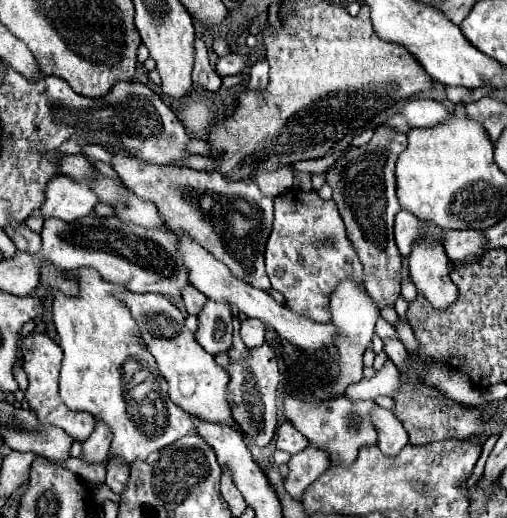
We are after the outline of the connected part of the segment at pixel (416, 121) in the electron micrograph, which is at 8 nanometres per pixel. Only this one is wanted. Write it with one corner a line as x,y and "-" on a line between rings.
409,100
403,108
403,114
409,118
411,126
417,128
433,128
443,124
449,118
449,110
437,100

